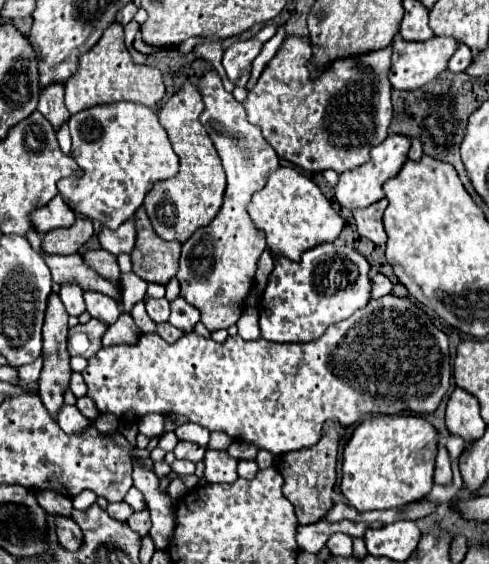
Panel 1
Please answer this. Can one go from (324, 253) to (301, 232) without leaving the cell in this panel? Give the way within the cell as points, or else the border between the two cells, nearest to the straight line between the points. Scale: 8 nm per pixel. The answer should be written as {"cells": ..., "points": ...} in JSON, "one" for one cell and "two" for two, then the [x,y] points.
{"cells":"two","points":[[274,257],[283,255],[286,256],[286,259],[299,261],[306,251],[317,247],[317,244],[334,242],[336,239],[341,238]]}

